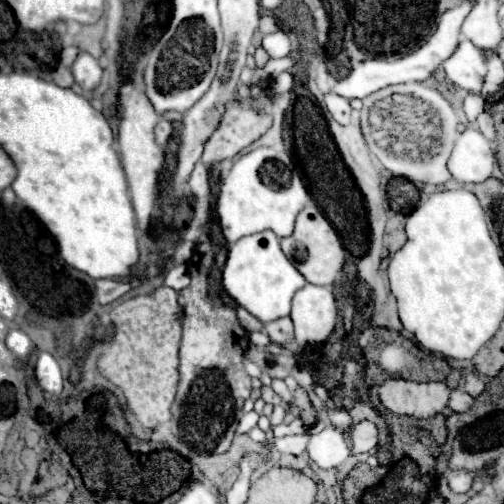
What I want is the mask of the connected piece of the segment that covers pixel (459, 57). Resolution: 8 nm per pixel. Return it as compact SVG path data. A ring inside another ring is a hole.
M461 41L459 49L443 63L443 69L457 87L471 93L481 91L487 73L485 57L471 41Z

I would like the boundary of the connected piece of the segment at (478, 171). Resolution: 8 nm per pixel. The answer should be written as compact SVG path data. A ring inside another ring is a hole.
M465 129L449 157L449 173L459 183L481 183L495 167L493 143L477 129Z

